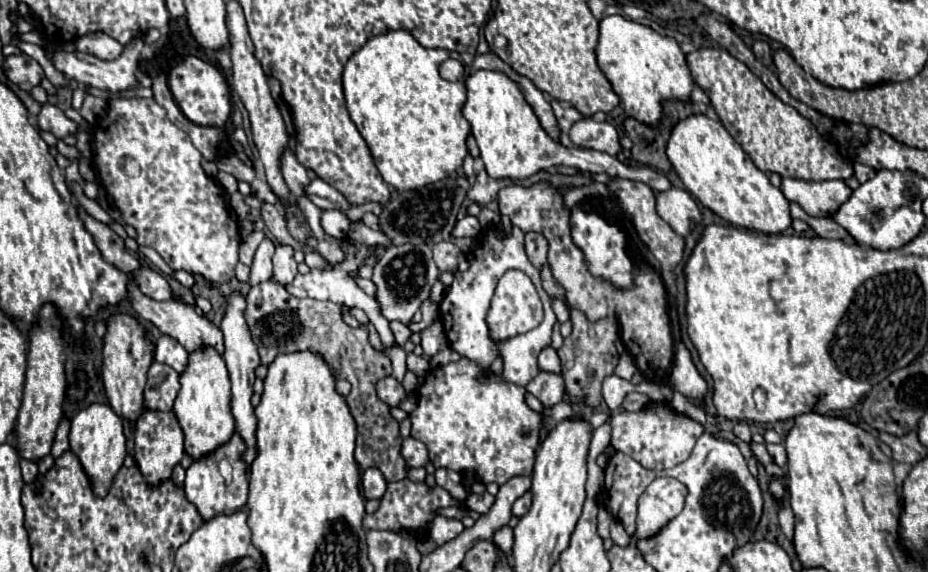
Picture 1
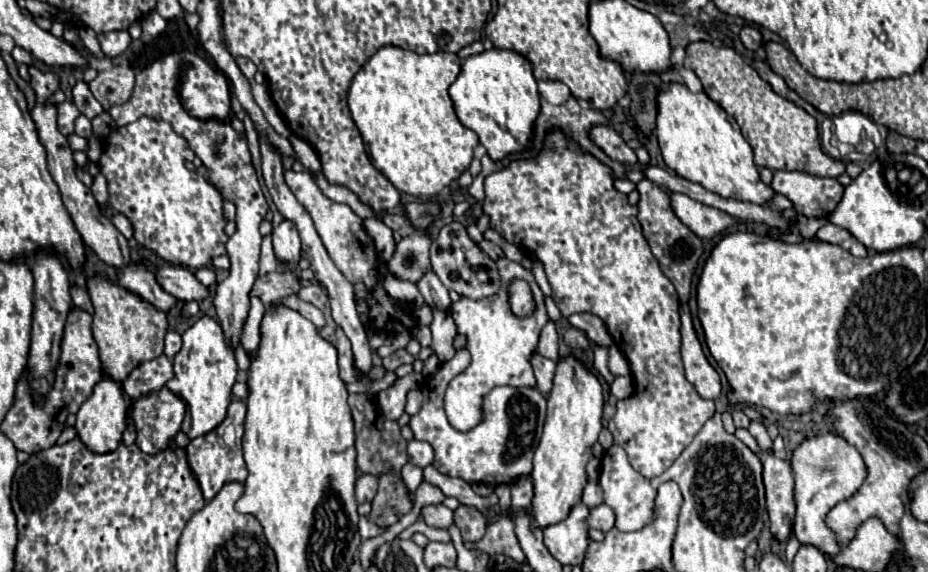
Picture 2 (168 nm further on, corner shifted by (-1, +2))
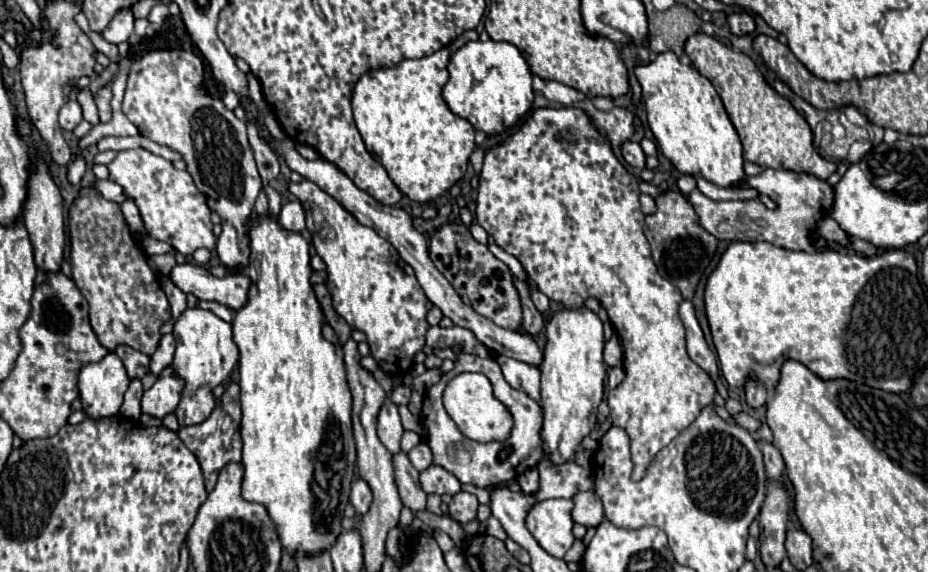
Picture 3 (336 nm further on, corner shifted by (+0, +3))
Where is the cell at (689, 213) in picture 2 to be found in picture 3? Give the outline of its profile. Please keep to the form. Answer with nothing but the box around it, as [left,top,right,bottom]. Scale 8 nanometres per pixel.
[687,169,835,251]

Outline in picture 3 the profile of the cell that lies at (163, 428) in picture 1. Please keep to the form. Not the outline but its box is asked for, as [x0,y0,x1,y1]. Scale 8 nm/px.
[141,367,183,419]

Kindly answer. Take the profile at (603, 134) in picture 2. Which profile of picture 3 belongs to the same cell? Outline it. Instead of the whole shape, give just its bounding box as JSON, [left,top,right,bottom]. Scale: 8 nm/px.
[621,141,645,169]

